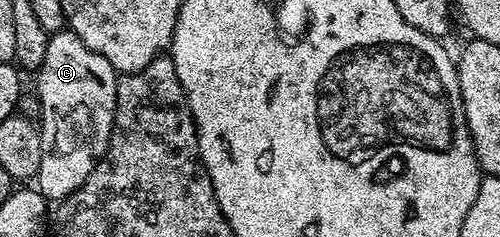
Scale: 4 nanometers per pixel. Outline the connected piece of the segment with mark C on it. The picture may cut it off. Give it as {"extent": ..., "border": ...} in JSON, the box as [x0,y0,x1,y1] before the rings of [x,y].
{"extent":[35,31,117,203],"border":[[[72,31],[54,33],[47,43],[47,55],[43,55],[41,68],[36,70],[37,97],[41,100],[41,146],[43,159],[39,163],[39,171],[35,178],[36,188],[50,202],[60,203],[70,197],[91,175],[100,158],[104,157],[109,149],[109,140],[113,134],[113,120],[117,110],[117,70],[103,59],[79,35]]]}

